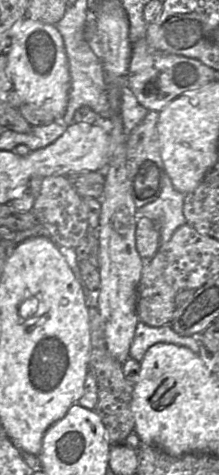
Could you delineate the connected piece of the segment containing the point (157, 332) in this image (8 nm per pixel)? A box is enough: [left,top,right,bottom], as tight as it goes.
[129,321,200,363]

